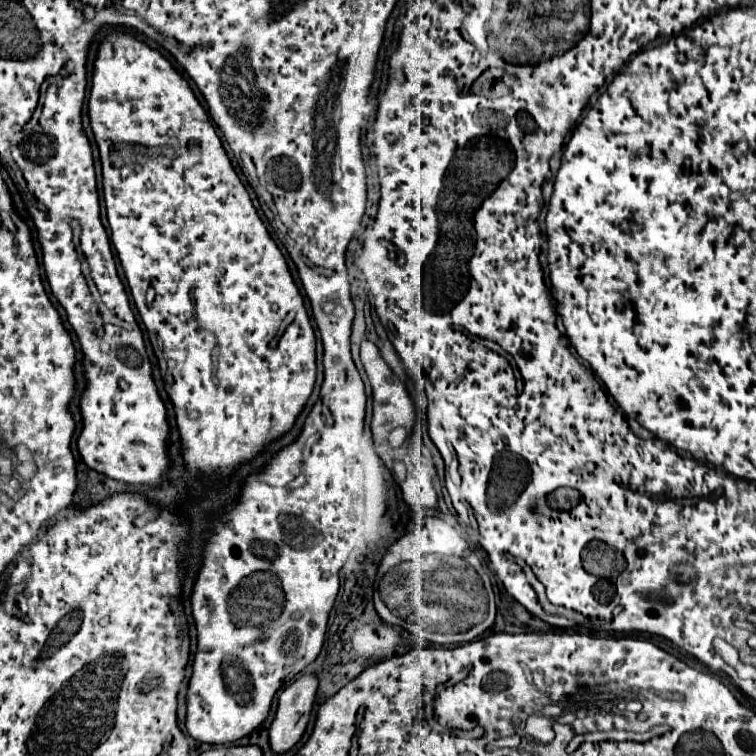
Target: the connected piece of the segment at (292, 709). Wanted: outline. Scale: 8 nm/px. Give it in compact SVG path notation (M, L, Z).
M302 675L282 691L276 719L270 727L270 749L276 755L288 753L302 739L310 721L316 687L314 675Z

